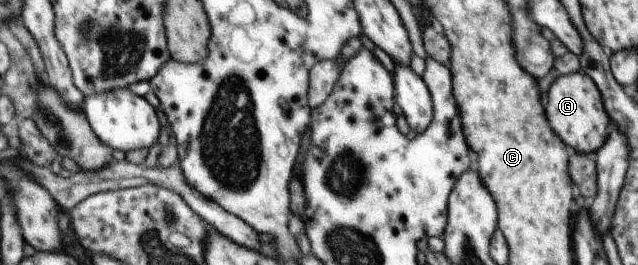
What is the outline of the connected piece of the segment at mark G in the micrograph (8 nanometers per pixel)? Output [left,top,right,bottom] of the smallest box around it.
[546,73,608,154]

